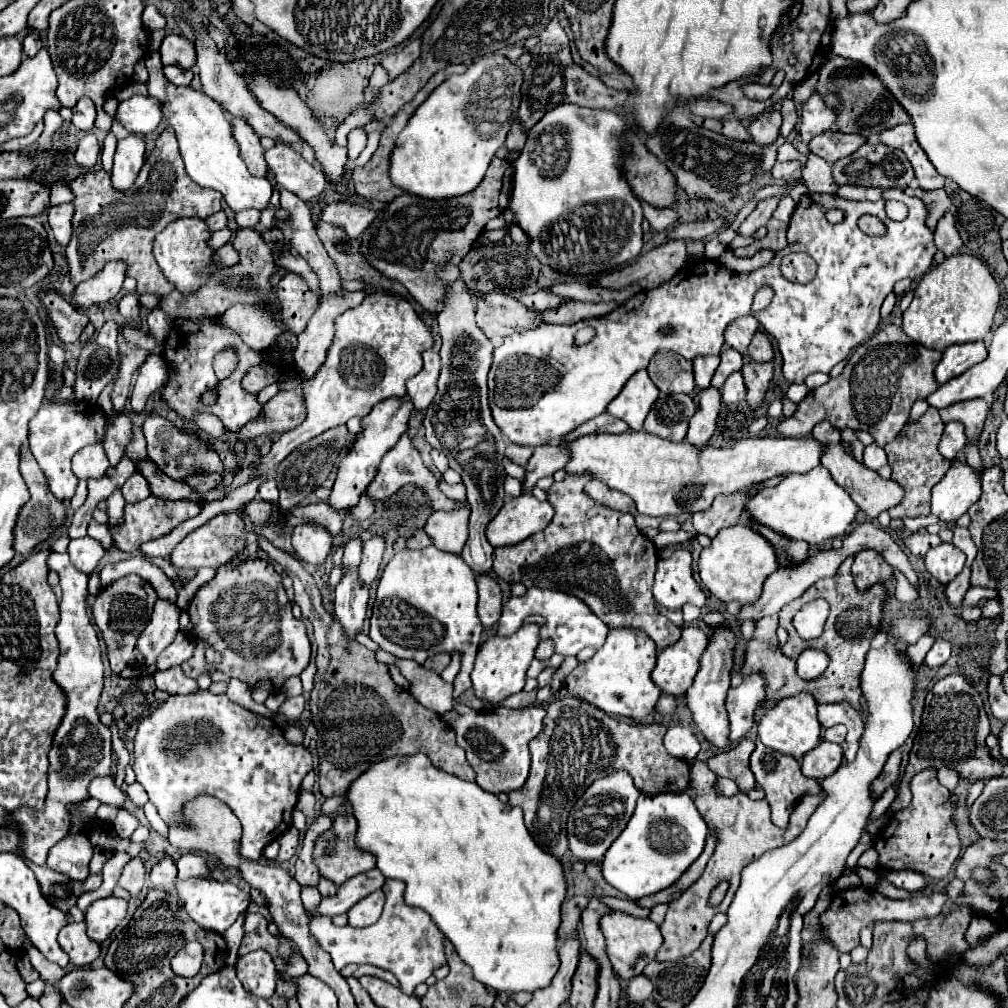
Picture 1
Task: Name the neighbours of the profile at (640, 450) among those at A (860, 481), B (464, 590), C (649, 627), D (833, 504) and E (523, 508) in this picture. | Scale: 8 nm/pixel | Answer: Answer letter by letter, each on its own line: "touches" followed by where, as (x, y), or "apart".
A: touches (822, 443)
B: apart
C: touches (579, 475)
D: touches (801, 473)
E: apart

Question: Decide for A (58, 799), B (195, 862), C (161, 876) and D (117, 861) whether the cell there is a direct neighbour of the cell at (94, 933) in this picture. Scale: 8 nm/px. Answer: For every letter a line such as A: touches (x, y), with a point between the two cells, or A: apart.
A: apart
B: apart
C: apart
D: touches (96, 900)

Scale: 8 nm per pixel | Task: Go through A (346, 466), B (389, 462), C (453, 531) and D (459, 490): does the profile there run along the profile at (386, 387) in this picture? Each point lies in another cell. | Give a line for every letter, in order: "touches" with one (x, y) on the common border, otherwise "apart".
A: touches (383, 401)
B: apart
C: apart
D: apart

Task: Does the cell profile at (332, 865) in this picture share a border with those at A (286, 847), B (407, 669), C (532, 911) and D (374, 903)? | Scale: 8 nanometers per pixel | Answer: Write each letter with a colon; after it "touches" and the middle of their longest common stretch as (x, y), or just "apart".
A: apart
B: apart
C: touches (357, 843)
D: apart

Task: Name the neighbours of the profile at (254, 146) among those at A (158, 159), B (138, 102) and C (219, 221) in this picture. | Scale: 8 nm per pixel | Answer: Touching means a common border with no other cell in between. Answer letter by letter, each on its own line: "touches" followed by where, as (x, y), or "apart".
A: apart
B: apart
C: apart

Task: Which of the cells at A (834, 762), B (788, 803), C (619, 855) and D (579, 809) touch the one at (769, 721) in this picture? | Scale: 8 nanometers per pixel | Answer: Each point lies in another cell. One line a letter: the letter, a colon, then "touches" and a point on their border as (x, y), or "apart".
A: touches (811, 750)
B: touches (777, 751)
C: apart
D: apart

